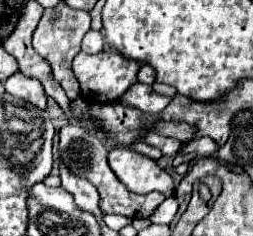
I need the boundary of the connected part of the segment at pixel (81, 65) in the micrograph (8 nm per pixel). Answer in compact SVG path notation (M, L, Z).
M111 48L93 56L75 56L73 74L81 86L81 98L91 102L113 102L137 82L139 62L127 60Z

